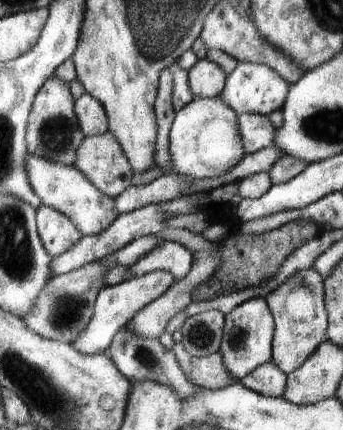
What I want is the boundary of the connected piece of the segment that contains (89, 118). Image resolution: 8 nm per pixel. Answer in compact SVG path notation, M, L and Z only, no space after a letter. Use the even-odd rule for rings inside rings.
M87 92L75 99L75 115L84 136L96 136L108 130L104 107Z

